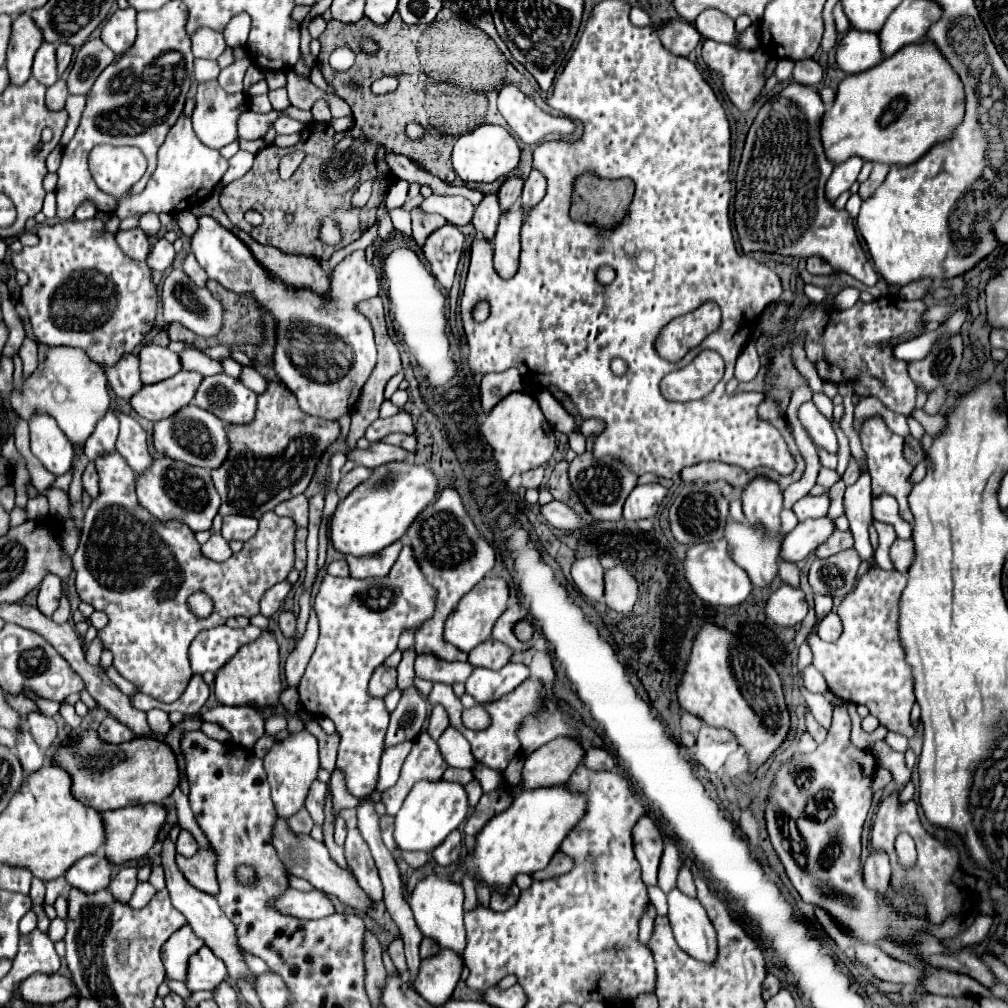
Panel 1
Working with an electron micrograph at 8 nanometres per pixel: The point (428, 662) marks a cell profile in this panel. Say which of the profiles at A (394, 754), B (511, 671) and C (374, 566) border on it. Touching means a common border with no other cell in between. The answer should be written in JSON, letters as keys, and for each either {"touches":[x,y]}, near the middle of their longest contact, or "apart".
{"A":"apart","B":{"touches":[469,674]},"C":"apart"}

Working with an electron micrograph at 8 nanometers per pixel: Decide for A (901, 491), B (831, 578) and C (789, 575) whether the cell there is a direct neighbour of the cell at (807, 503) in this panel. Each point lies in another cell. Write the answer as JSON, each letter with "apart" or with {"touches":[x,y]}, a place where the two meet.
{"A":"apart","B":"apart","C":"apart"}

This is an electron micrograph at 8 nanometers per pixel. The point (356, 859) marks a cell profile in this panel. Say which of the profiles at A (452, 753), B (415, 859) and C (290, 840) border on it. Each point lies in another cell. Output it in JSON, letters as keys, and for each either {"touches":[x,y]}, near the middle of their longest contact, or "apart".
{"A":"apart","B":"apart","C":{"touches":[359,885]}}

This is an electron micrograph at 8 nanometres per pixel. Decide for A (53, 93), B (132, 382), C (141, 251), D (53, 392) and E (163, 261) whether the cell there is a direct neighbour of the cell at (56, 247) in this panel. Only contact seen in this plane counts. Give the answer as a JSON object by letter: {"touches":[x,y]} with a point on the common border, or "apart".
{"A":"apart","B":{"touches":[117,360]},"C":{"touches":[124,253]},"D":{"touches":[73,346]},"E":{"touches":[148,265]}}

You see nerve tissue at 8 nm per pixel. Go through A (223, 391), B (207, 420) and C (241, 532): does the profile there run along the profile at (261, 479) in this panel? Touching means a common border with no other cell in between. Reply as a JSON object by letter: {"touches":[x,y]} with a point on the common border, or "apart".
{"A":{"touches":[252,417]},"B":{"touches":[227,450]},"C":{"touches":[241,514]}}

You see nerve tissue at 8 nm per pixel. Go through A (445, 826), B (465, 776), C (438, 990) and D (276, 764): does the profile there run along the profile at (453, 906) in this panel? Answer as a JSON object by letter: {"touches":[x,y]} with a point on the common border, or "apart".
{"A":"apart","B":"apart","C":{"touches":[452,949]},"D":"apart"}

